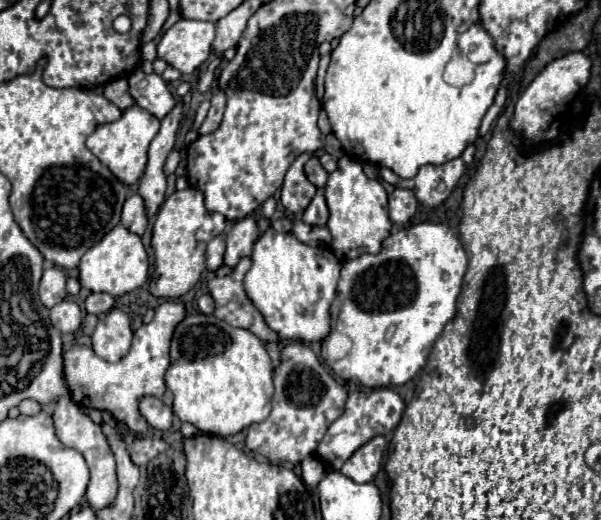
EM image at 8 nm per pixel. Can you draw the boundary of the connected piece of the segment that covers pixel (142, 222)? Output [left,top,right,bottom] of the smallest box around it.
[120,195,148,235]

